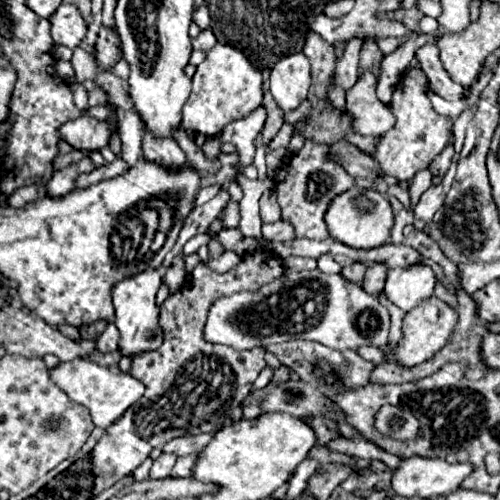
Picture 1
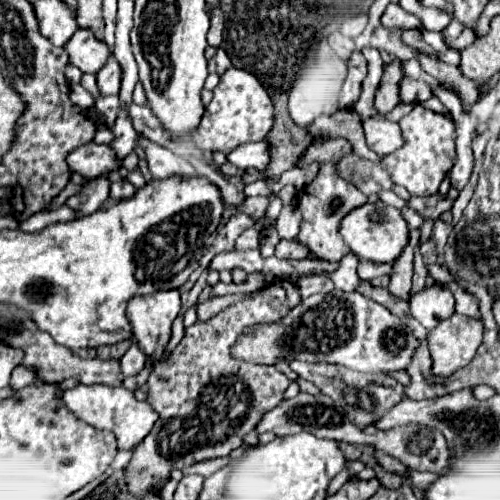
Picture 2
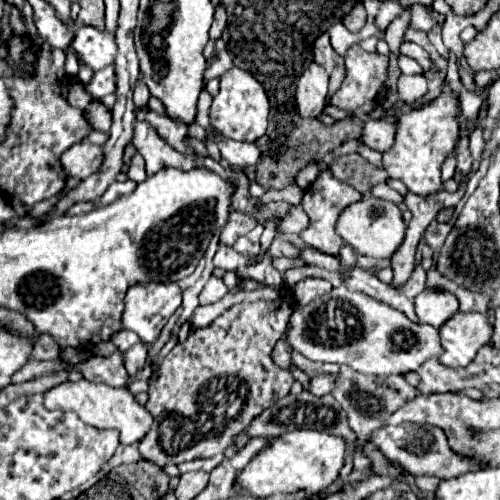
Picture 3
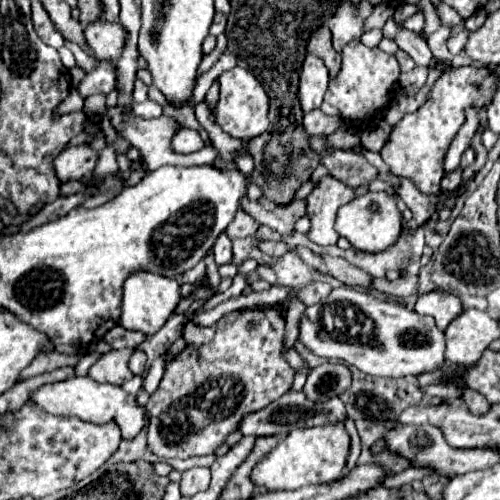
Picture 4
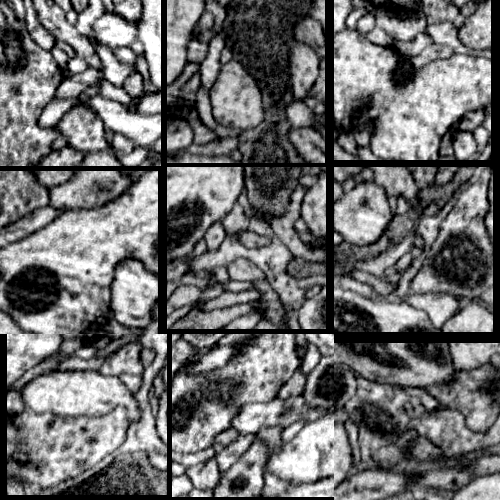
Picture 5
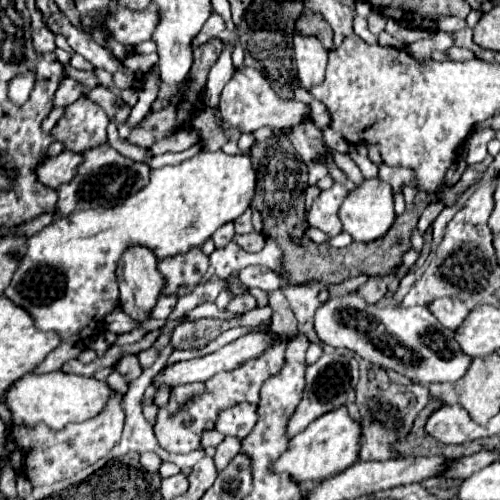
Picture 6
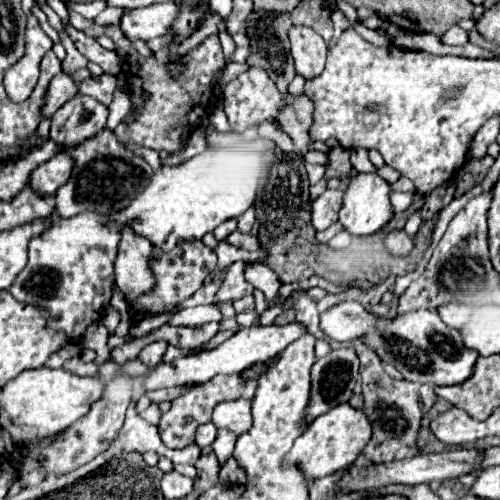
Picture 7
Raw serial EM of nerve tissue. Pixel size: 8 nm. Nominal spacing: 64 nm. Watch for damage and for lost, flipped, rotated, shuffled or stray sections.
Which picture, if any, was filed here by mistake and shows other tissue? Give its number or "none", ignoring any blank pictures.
none

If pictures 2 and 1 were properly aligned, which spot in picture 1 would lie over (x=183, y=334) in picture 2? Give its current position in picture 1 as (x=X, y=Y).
(x=162, y=309)

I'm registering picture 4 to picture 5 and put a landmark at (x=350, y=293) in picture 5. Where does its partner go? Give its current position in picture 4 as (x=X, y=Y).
(x=357, y=295)

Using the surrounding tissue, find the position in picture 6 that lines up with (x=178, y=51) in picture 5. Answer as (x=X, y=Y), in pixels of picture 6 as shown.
(x=187, y=55)

